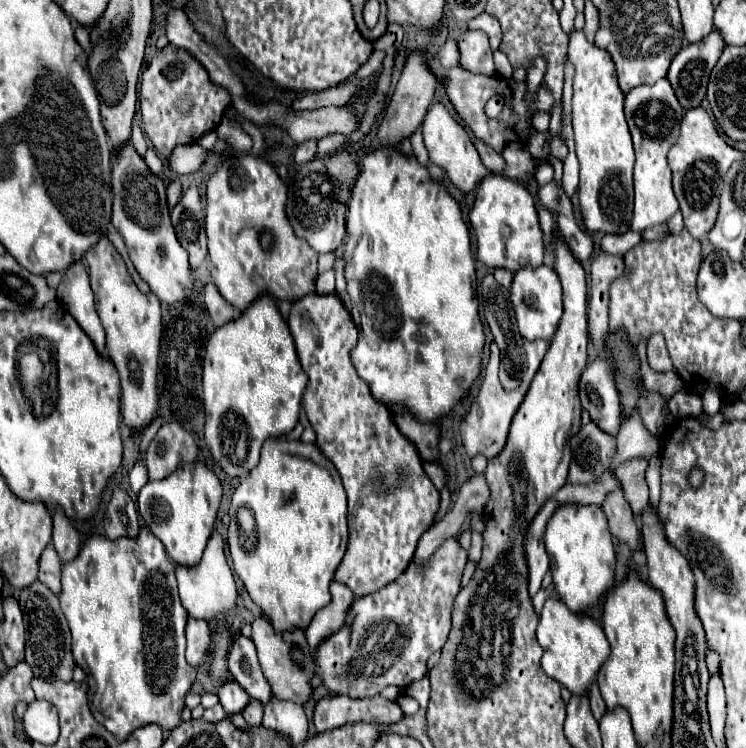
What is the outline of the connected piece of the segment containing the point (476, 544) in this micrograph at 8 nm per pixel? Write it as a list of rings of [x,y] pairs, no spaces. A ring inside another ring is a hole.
[[[472,532],[471,547],[467,550],[468,560],[479,562],[482,555],[483,537],[481,533]]]

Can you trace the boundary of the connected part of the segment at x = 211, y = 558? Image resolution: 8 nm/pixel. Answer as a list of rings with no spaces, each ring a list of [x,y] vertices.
[[[215,530],[207,542],[205,554],[197,566],[175,566],[177,582],[179,582],[179,596],[183,608],[189,612],[191,618],[203,618],[209,624],[219,624],[225,618],[233,618],[239,610],[237,606],[237,584],[233,578],[233,572],[227,564],[225,556],[225,542],[223,536]]]

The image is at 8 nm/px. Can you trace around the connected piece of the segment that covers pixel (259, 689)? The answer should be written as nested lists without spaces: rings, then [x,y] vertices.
[[[237,636],[229,648],[229,656],[227,656],[227,664],[229,664],[229,672],[233,674],[233,678],[243,686],[243,690],[255,698],[261,700],[263,704],[267,704],[271,700],[271,688],[269,682],[265,680],[259,662],[257,662],[257,652],[253,648],[253,640],[251,638],[243,638]]]

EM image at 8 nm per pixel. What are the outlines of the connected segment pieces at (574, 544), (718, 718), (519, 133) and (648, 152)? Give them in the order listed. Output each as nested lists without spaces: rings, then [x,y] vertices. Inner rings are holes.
[[[561,504],[547,522],[545,550],[551,560],[553,584],[561,600],[573,612],[589,612],[601,594],[613,584],[615,570],[615,546],[601,506]]]
[[[713,674],[709,680],[709,692],[707,692],[707,710],[711,720],[711,730],[723,730],[725,722],[725,692],[719,674]]]
[[[453,68],[449,70],[449,82],[447,82],[447,94],[449,100],[453,102],[457,114],[461,116],[461,120],[473,130],[473,134],[485,142],[487,146],[491,146],[495,152],[501,152],[513,138],[517,142],[525,140],[525,128],[527,128],[527,102],[525,102],[525,86],[515,84],[513,80],[507,80],[503,76],[475,76],[471,72],[465,72],[463,68]],[[501,94],[505,96],[505,110],[503,114],[499,114],[497,118],[489,118],[485,114],[485,102],[495,96]]]
[[[667,78],[659,80],[653,86],[633,88],[625,96],[625,118],[631,130],[633,146],[635,146],[635,218],[631,222],[633,232],[645,232],[647,228],[667,224],[675,212],[679,212],[679,204],[673,192],[673,176],[667,164],[669,148],[679,140],[681,116],[685,110],[681,108],[671,84]]]

